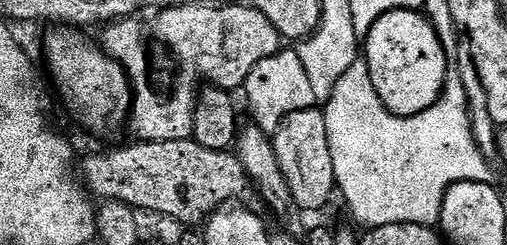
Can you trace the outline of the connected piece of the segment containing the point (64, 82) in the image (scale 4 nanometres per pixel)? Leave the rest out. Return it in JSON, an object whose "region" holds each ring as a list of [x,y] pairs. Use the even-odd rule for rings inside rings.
{"region":[[[52,27],[44,37],[44,57],[48,60],[48,73],[60,92],[66,108],[70,109],[88,129],[100,133],[112,117],[129,112],[134,97],[130,92],[130,79],[116,60],[109,57],[99,44],[79,37],[79,32],[68,27]]]}

